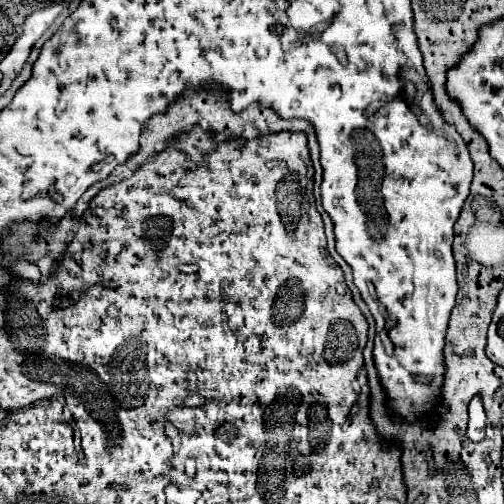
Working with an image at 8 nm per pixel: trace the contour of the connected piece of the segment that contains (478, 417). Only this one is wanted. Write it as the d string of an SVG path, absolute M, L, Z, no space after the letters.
M479 395L473 397L471 403L469 403L469 417L471 417L471 421L481 421L479 423L479 429L485 425L483 423L485 421L485 409L483 409L483 403L481 403L481 397Z

